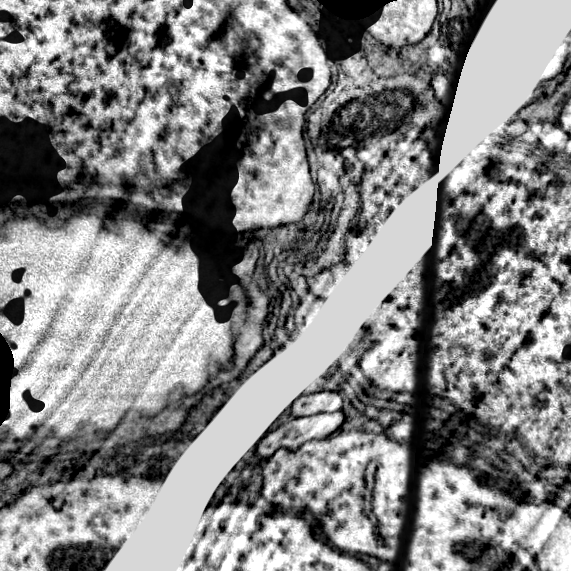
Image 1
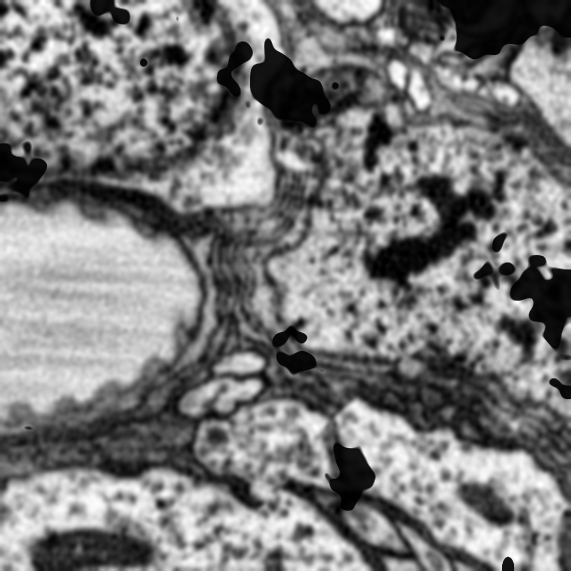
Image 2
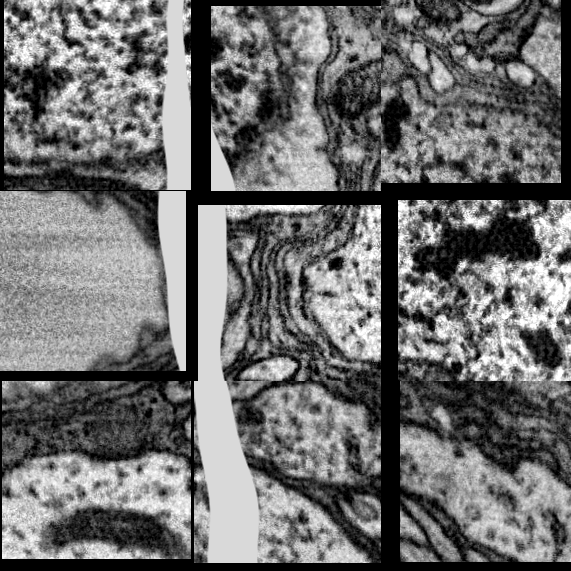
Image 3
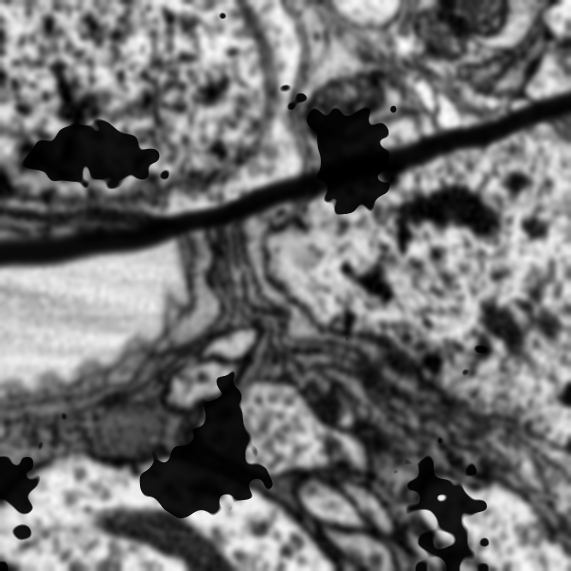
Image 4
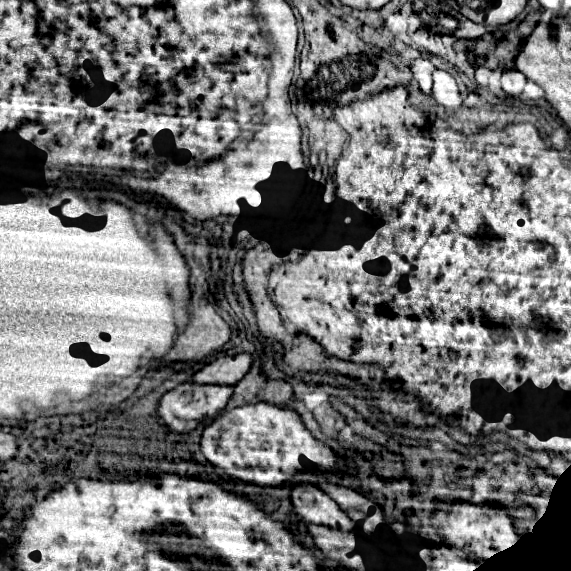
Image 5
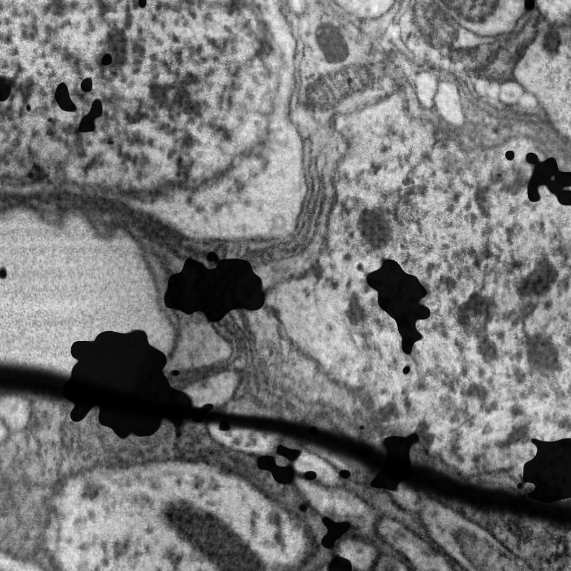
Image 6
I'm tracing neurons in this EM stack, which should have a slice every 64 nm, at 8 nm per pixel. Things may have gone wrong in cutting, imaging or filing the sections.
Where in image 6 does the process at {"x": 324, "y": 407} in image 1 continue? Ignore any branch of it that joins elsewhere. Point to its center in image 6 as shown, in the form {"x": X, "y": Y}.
{"x": 217, "y": 388}

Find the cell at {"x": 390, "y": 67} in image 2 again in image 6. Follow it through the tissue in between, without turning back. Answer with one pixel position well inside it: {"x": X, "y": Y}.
{"x": 426, "y": 83}

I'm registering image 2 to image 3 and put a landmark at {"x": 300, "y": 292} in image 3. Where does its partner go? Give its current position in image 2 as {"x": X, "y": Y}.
{"x": 260, "y": 291}

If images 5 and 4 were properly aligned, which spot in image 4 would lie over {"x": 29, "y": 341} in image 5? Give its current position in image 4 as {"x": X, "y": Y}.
{"x": 23, "y": 318}

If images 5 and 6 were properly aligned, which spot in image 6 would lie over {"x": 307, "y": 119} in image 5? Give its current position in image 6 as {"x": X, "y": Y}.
{"x": 305, "y": 129}

